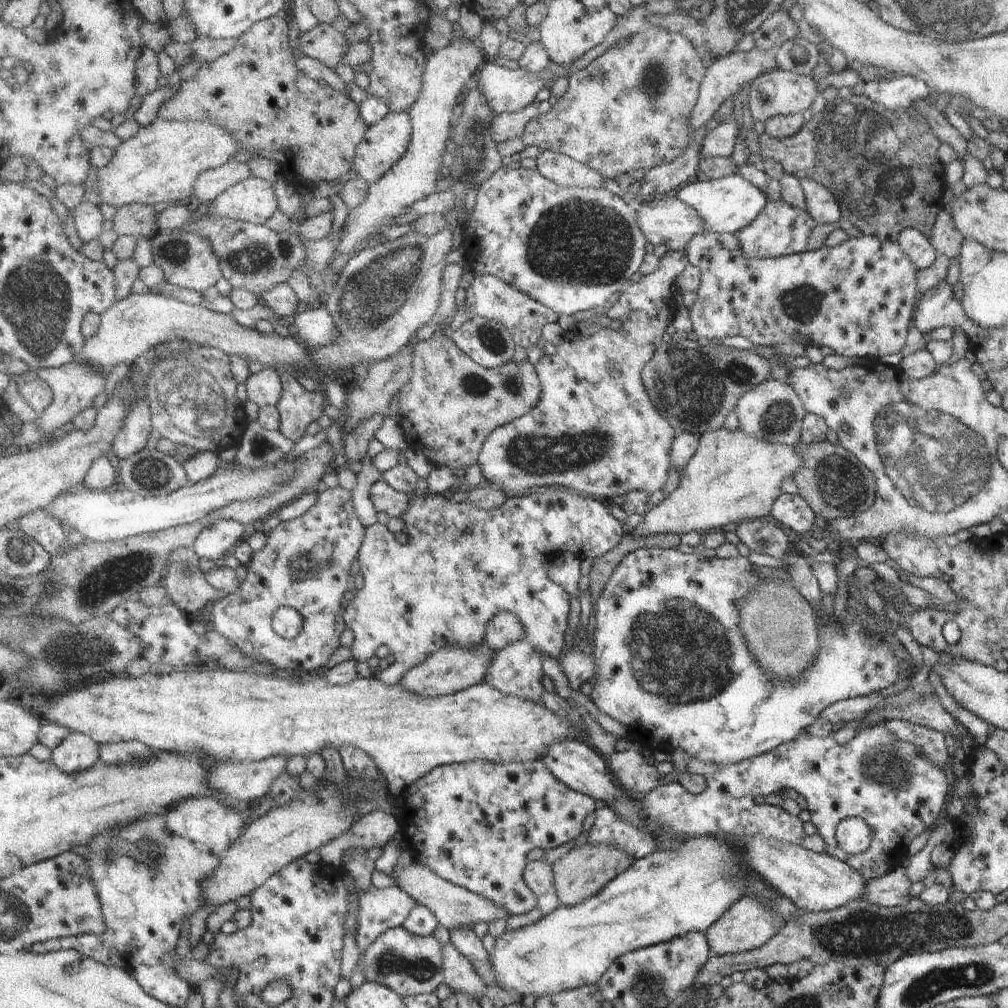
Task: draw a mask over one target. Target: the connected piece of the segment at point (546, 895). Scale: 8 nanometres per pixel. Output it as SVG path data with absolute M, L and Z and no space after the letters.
M543 859L529 861L523 878L537 896L537 907L542 912L542 917L548 916L562 905L556 890L554 865L547 864Z

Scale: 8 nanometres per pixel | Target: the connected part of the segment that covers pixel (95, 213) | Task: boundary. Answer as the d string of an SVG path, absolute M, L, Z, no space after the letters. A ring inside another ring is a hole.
M85 201L73 210L72 217L75 230L83 244L98 240L103 234L106 220L99 205Z

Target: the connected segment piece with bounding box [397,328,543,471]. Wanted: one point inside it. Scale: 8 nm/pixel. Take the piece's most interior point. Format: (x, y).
(450, 406)

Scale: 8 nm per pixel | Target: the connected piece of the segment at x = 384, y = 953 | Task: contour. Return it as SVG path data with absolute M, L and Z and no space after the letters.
M399 926L387 930L360 952L361 967L365 966L366 982L382 983L403 998L431 994L446 982L443 950L443 944L435 936L415 936L405 926Z

